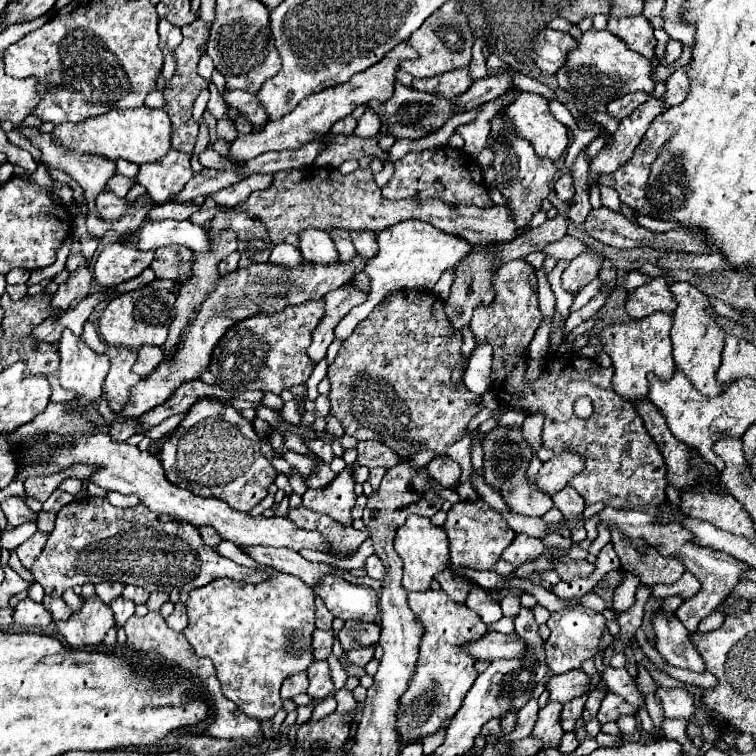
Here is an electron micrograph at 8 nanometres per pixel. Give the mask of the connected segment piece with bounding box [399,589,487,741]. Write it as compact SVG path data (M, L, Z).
M419 591L409 593L409 607L415 613L417 621L423 625L425 633L419 645L419 661L411 687L405 691L399 707L399 737L409 741L419 741L425 735L435 733L445 719L453 717L461 703L463 695L471 689L477 679L473 659L461 651L461 643L475 641L487 633L481 617L465 605L455 603L445 595L445 591Z

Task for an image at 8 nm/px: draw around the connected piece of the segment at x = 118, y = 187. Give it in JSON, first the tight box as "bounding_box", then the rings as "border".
{"bounding_box":[104,175,135,197],"border":[[[113,175],[113,179],[105,185],[104,191],[113,191],[113,193],[117,193],[119,197],[125,197],[127,195],[127,191],[129,191],[129,187],[135,183],[135,179],[127,179],[127,177],[123,177],[123,175]]]}

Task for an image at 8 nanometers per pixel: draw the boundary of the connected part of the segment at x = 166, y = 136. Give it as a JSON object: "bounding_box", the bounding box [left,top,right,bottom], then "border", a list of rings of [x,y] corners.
{"bounding_box":[53,109,171,163],"border":[[[125,109],[125,111],[111,111],[107,115],[85,119],[83,123],[63,123],[53,129],[53,139],[63,143],[67,149],[79,149],[83,153],[99,153],[107,159],[129,159],[133,163],[155,163],[163,159],[171,151],[171,119],[163,109]]]}

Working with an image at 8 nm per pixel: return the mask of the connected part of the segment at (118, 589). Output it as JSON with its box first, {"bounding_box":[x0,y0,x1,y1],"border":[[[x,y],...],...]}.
{"bounding_box":[95,583,123,605],"border":[[[99,583],[99,585],[95,585],[95,591],[103,603],[110,605],[115,597],[122,594],[123,585],[121,583]]]}

